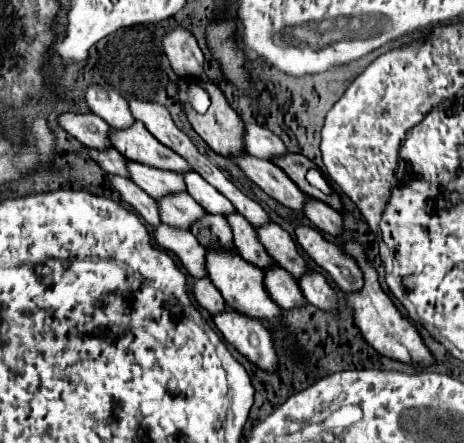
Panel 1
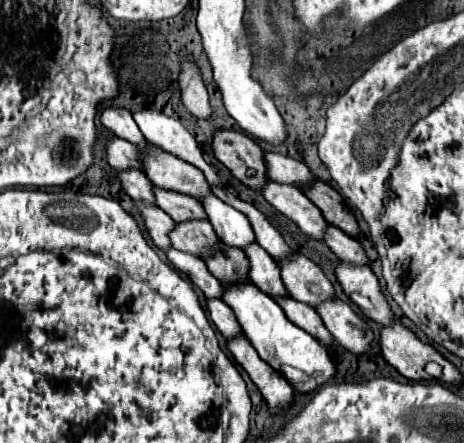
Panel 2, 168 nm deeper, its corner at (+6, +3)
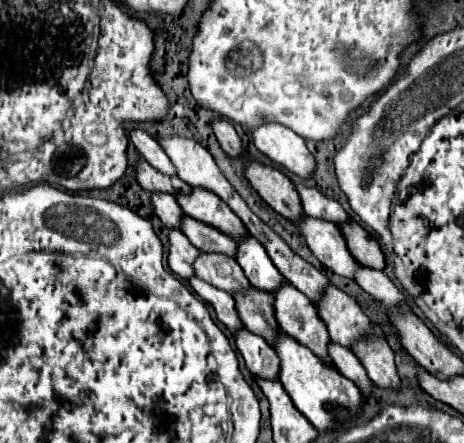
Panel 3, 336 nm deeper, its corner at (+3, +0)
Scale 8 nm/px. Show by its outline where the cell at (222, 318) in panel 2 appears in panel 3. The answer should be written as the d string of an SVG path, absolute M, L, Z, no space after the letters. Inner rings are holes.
M243 328L235 334L235 344L253 378L277 380L277 354L261 336Z

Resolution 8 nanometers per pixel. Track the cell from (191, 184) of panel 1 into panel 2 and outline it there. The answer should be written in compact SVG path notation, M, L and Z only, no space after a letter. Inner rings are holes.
M206 193L206 197L202 197L202 207L206 209L206 215L216 235L224 243L244 249L242 245L248 245L254 241L254 233L246 215L238 213L234 207L226 205L224 201L218 201L214 193Z

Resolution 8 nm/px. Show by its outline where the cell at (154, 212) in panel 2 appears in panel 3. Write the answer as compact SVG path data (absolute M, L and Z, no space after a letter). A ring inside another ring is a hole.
M169 230L169 268L173 274L177 274L183 280L189 280L189 276L195 276L193 272L193 260L197 258L197 248L191 246L187 236L183 232Z

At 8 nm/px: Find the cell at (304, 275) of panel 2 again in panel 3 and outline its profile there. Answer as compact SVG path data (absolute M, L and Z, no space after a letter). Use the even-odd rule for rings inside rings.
M335 286L327 288L321 302L315 306L321 320L327 324L331 340L345 348L349 348L349 344L353 344L353 340L357 340L357 336L361 336L371 324L359 304Z

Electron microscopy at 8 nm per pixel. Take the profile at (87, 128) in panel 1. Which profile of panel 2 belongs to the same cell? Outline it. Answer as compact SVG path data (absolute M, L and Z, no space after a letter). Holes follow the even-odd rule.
M102 129L100 135L106 139L106 161L110 167L114 167L114 169L128 169L128 167L140 169L140 163L138 163L140 151L136 145L116 137L108 129Z

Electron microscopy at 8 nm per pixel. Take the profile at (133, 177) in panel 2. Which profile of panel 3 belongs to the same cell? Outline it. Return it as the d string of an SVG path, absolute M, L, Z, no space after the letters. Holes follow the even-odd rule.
M151 194L151 200L153 200L153 208L155 208L155 214L161 218L161 222L167 226L167 228L177 228L181 230L181 216L183 210L181 206L177 204L175 196L169 196L169 194Z

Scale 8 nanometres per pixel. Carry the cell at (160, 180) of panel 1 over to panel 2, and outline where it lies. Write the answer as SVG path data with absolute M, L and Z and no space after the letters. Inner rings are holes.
M154 187L156 205L166 211L174 221L188 221L188 219L200 219L206 217L202 205L198 199L186 195L186 193L172 193L170 189L156 189Z

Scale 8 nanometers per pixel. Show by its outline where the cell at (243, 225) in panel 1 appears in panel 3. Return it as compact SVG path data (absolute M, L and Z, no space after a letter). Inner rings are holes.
M291 284L279 288L273 296L281 330L293 336L299 344L311 348L311 352L317 352L321 360L329 360L329 352L325 352L325 348L329 346L331 338L325 322L317 316L317 308L311 304L311 300Z

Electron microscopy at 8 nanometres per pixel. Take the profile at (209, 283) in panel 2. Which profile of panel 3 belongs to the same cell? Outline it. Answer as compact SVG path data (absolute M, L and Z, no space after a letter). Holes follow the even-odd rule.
M193 276L189 280L189 284L203 302L207 302L207 304L211 304L215 308L217 320L223 322L231 332L237 332L237 328L243 328L243 322L241 322L241 318L239 318L239 314L235 310L235 300L233 300L231 294L227 294L227 292L199 280L197 276Z

